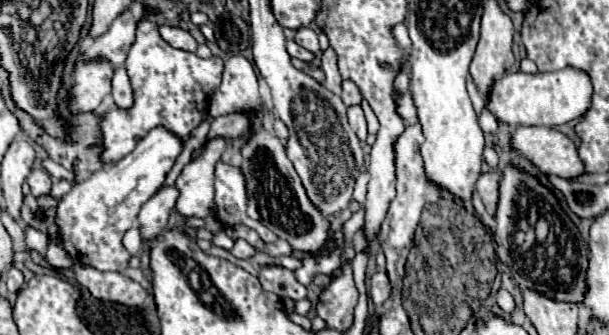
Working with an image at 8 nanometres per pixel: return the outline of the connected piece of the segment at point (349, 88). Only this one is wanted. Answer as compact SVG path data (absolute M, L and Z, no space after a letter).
M345 80L345 82L343 82L343 94L341 94L341 98L343 98L343 102L345 102L347 106L359 106L361 100L363 100L359 88L357 88L351 80Z

